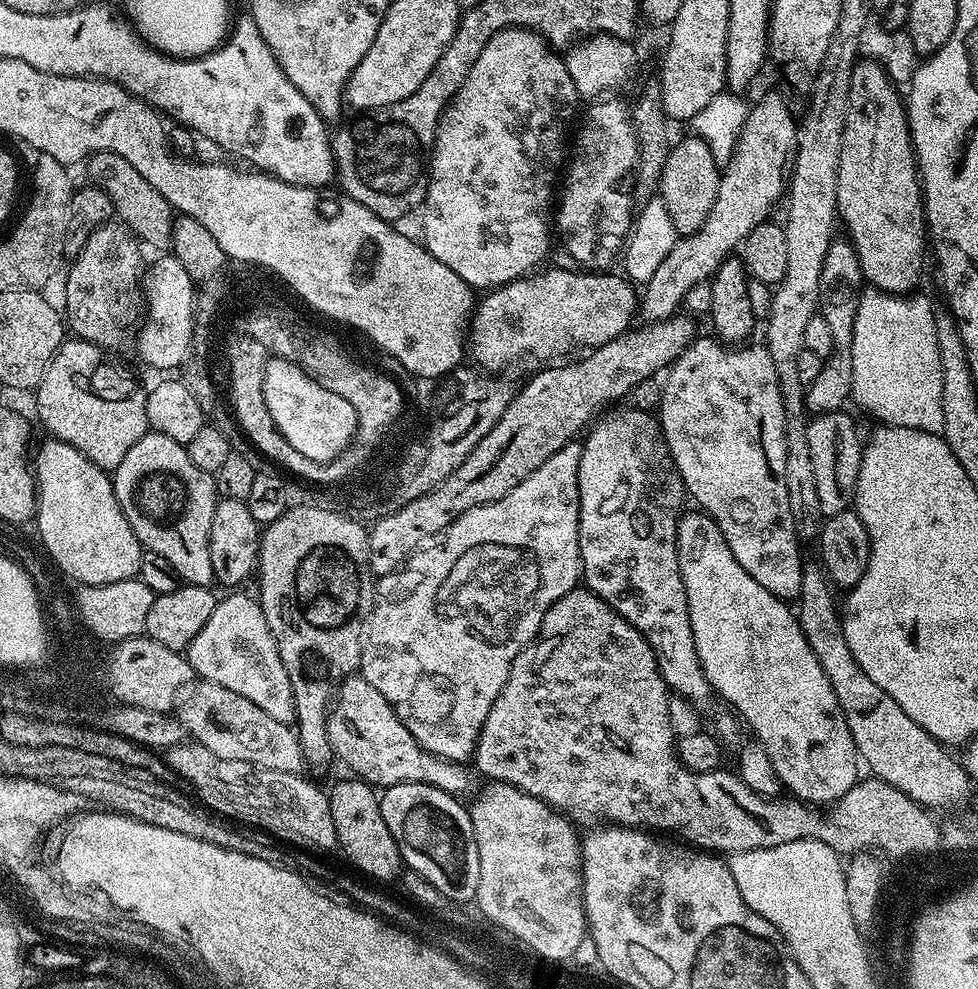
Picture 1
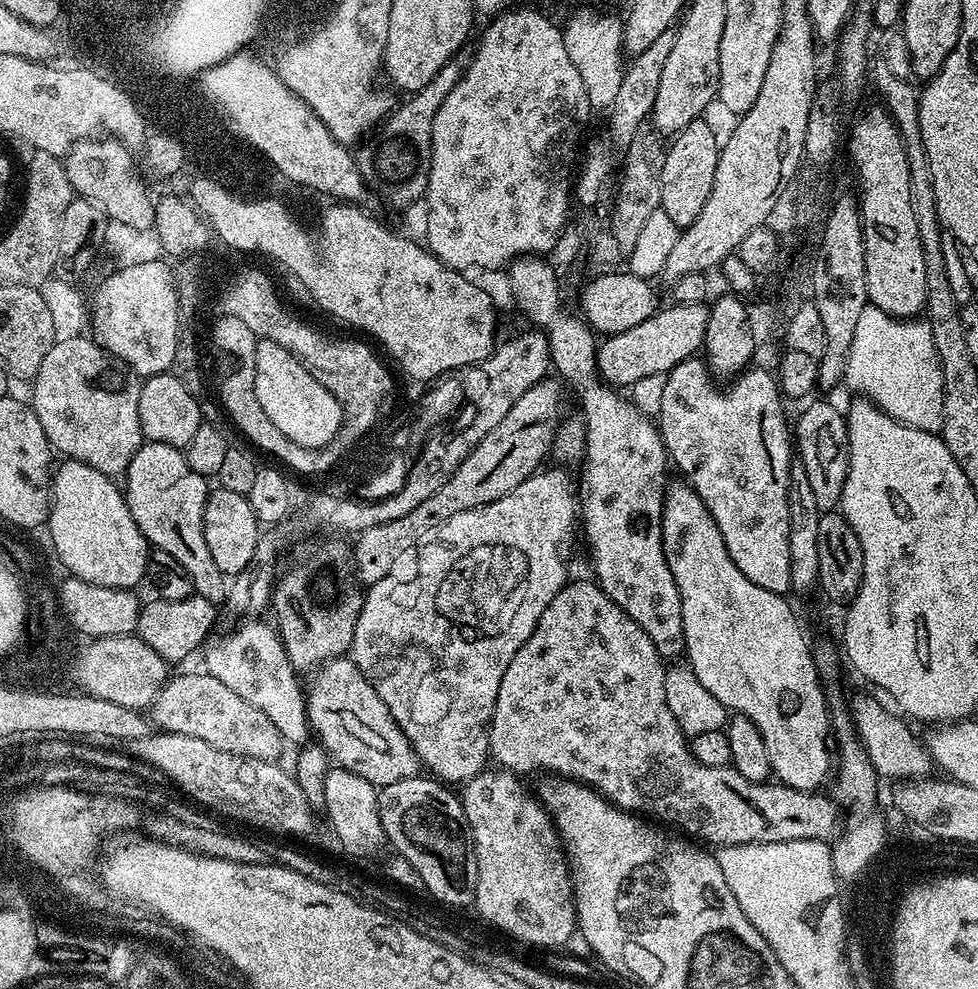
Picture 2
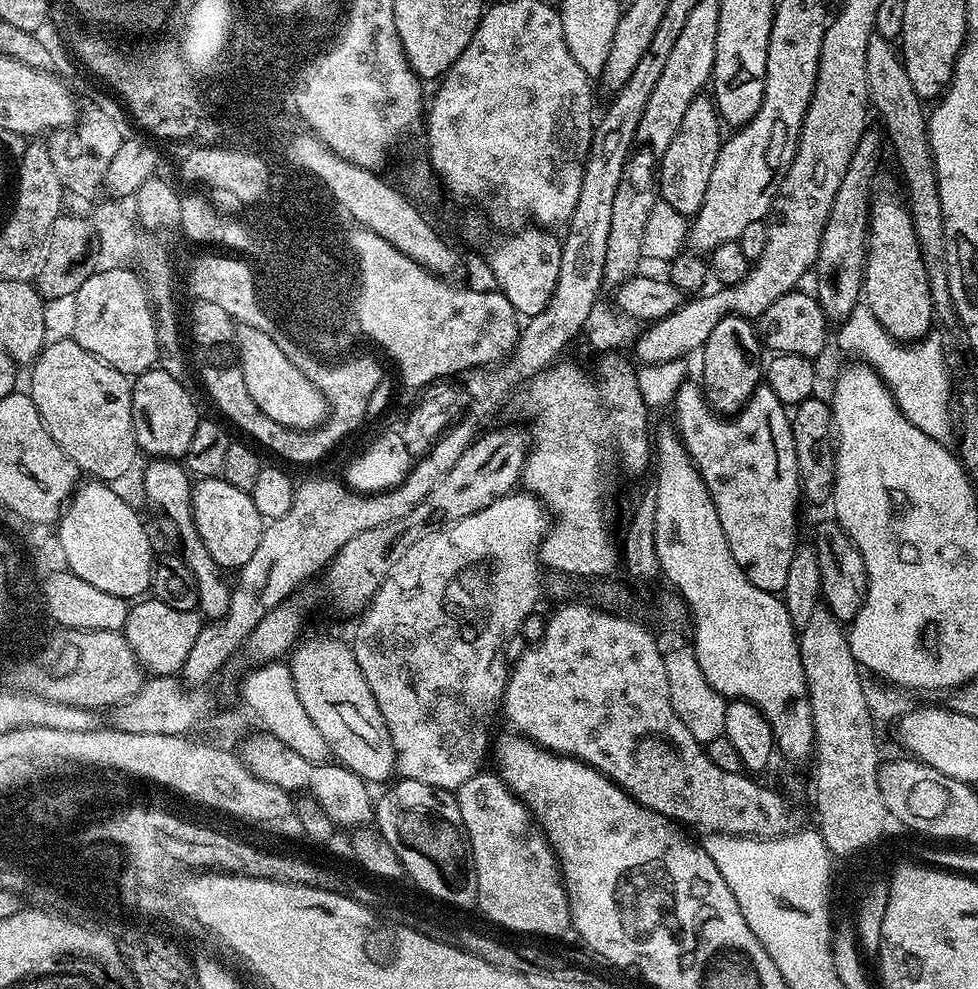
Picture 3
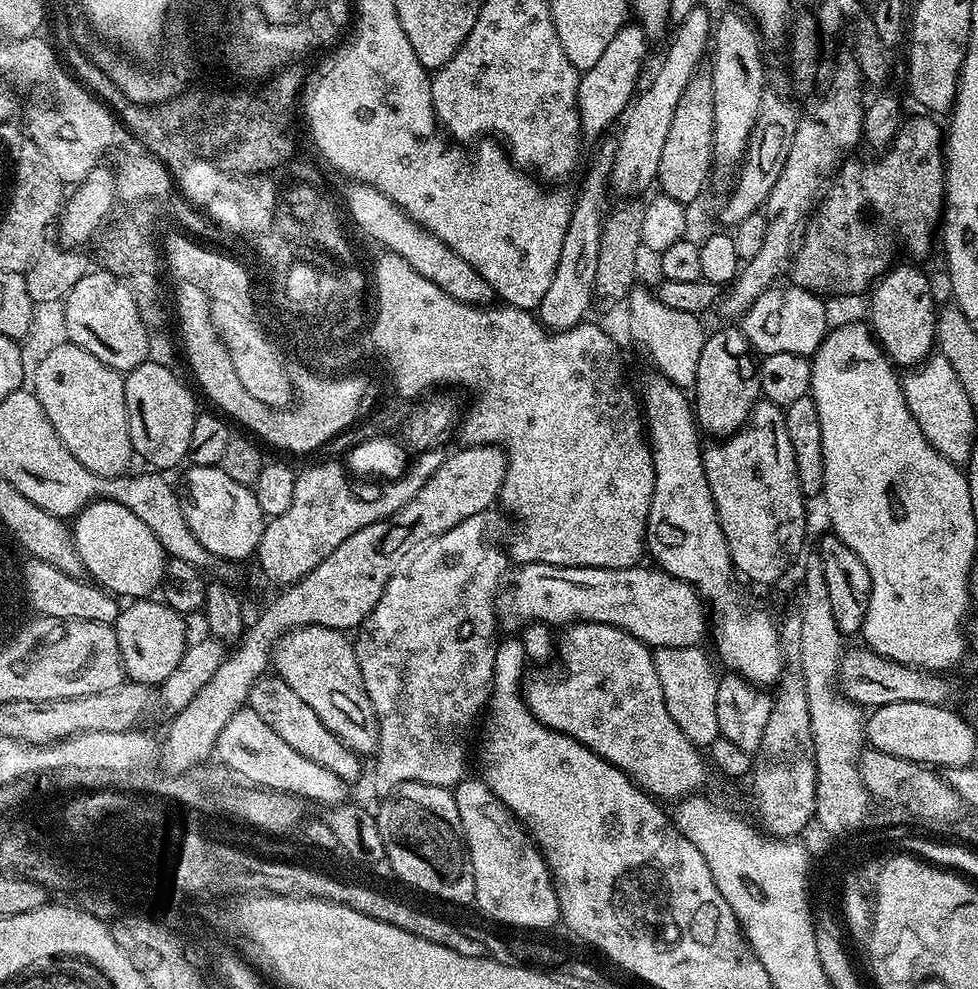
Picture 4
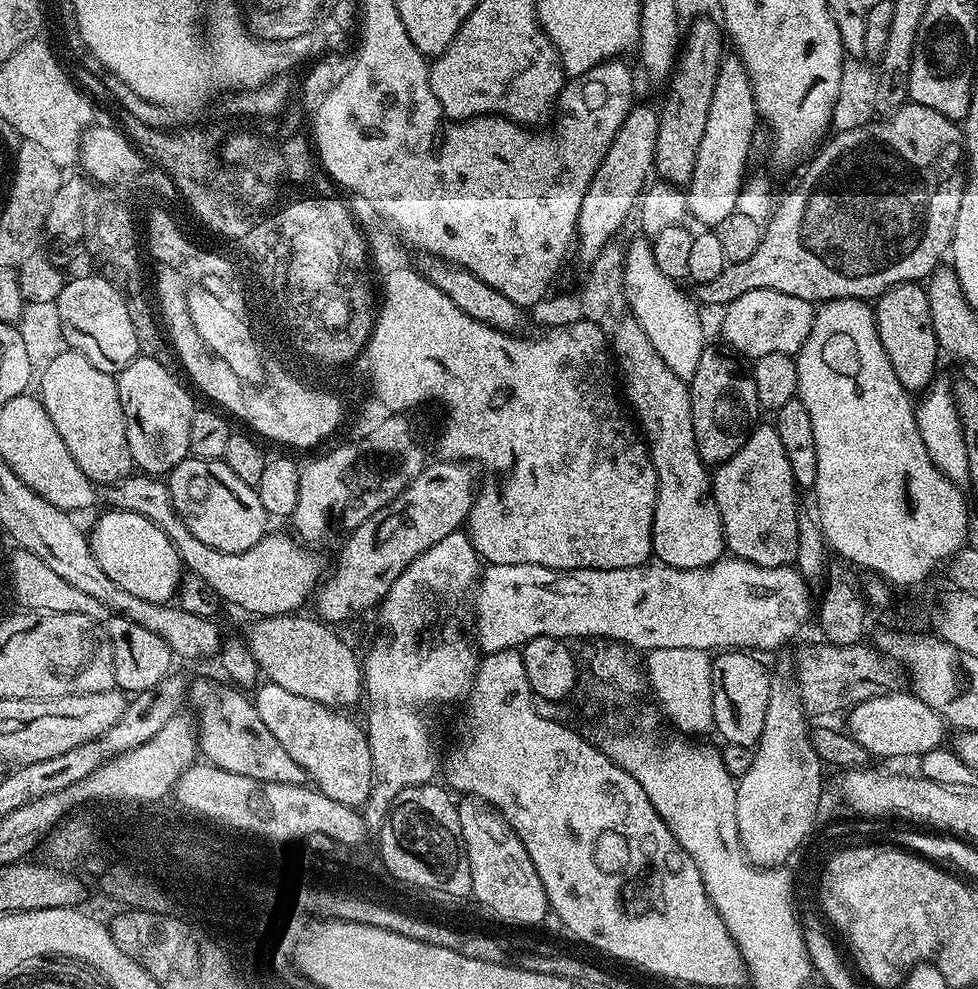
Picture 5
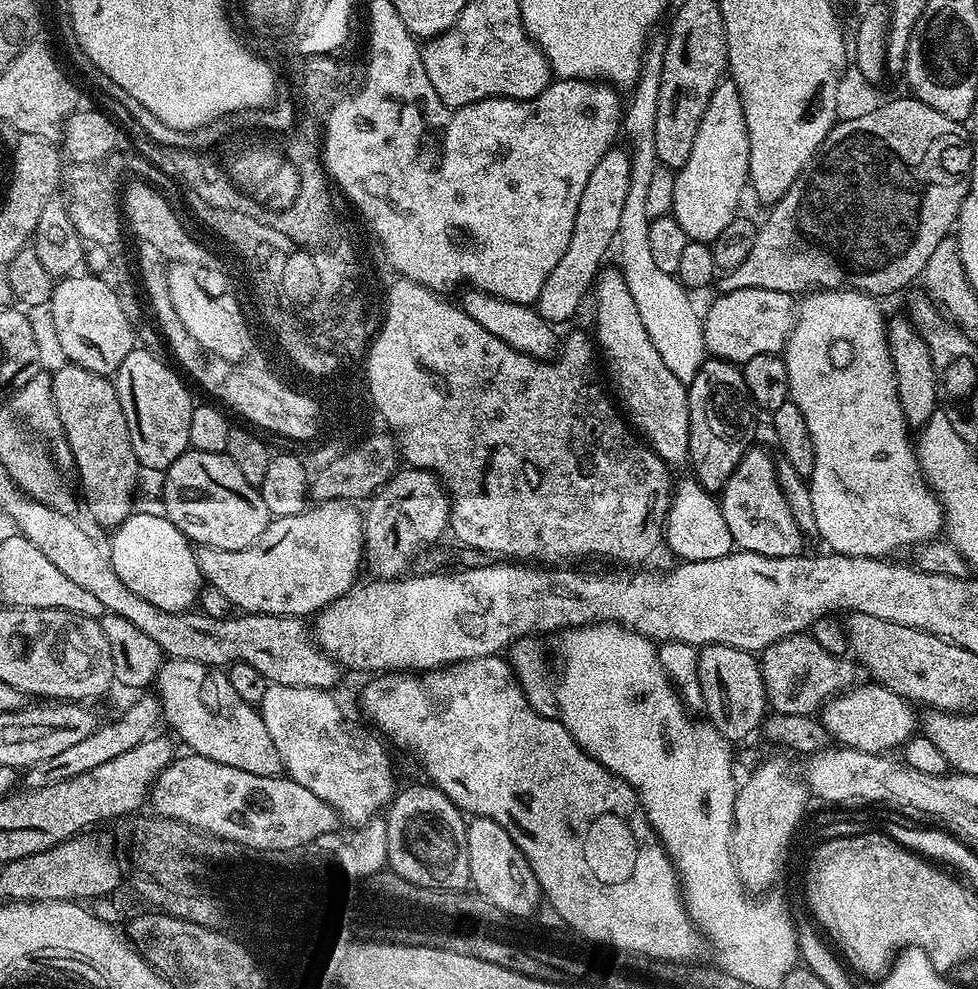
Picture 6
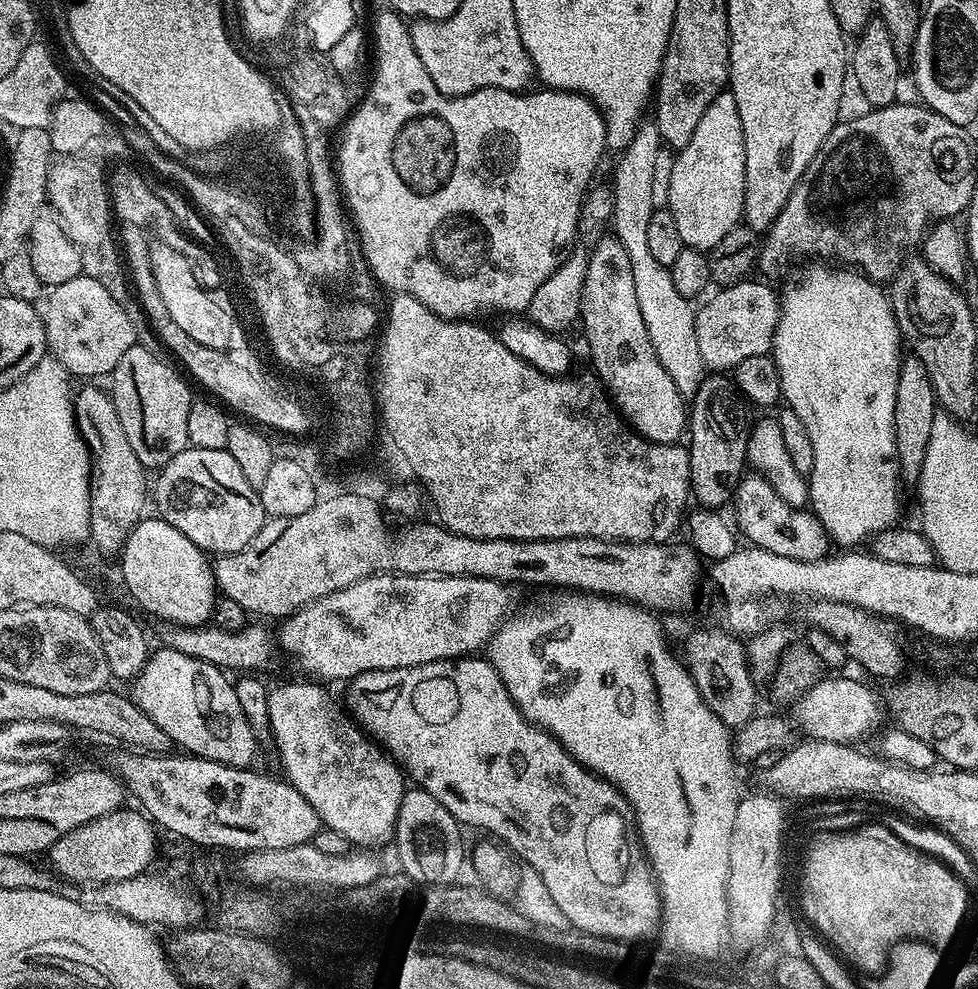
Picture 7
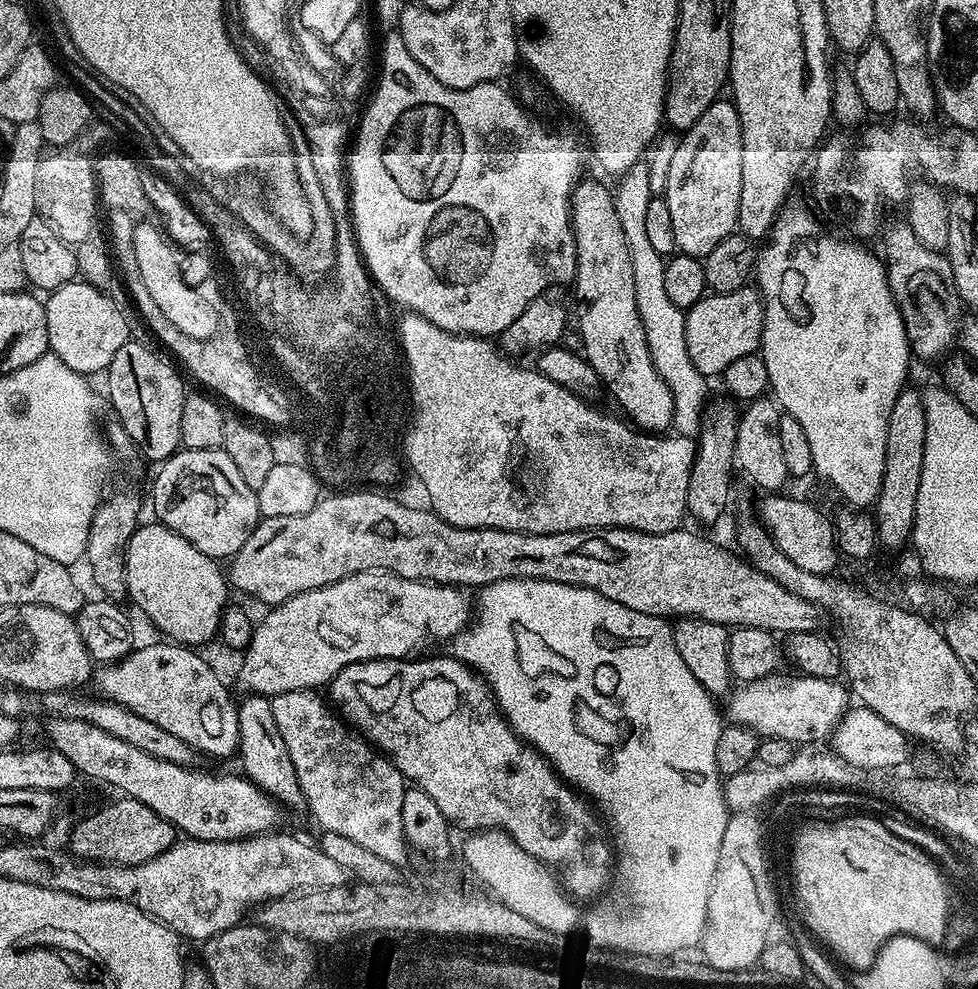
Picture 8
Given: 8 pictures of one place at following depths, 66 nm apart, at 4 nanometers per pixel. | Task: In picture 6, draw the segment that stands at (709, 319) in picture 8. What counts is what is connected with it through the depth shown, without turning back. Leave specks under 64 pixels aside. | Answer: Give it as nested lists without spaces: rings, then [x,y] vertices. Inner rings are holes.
[[[747,288],[717,297],[702,316],[704,347],[709,357],[730,360],[733,364],[742,366],[750,358],[758,358],[758,354],[783,353],[784,344],[796,324],[798,311],[797,301],[789,293]]]

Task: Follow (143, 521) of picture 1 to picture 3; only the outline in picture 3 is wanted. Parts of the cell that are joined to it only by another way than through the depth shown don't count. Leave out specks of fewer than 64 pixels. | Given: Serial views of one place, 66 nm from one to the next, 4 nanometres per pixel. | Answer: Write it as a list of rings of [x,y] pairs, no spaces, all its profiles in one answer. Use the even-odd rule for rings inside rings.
[[[156,458],[151,463],[152,465],[144,472],[144,496],[154,511],[161,512],[168,519],[169,526],[176,531],[176,536],[180,539],[179,555],[184,557],[186,566],[190,566],[190,570],[194,570],[194,578],[198,582],[199,611],[209,621],[218,622],[230,606],[232,584],[224,577],[227,576],[225,569],[221,568],[218,562],[214,562],[214,558],[210,558],[210,550],[206,550],[196,529],[196,524],[192,521],[193,481],[183,463],[177,462],[175,459]]]

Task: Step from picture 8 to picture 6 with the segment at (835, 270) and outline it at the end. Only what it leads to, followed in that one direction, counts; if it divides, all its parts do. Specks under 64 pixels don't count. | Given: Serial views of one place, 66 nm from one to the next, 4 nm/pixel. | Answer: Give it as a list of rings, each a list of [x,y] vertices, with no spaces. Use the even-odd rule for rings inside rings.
[[[834,288],[831,290],[813,290],[803,297],[799,301],[798,311],[796,314],[796,324],[792,327],[792,332],[788,336],[788,341],[784,344],[784,351],[782,353],[784,361],[786,362],[786,374],[790,374],[790,390],[788,395],[791,403],[798,406],[798,410],[802,410],[802,418],[806,418],[806,427],[810,429],[810,438],[814,442],[814,470],[810,477],[810,496],[813,498],[814,506],[814,519],[817,523],[817,534],[821,541],[825,540],[829,544],[833,553],[841,556],[875,556],[877,558],[892,558],[895,557],[895,552],[900,552],[903,548],[911,549],[913,546],[922,544],[932,540],[933,538],[941,535],[944,527],[944,507],[940,504],[940,500],[936,497],[932,487],[928,485],[927,480],[924,478],[924,471],[920,468],[920,457],[917,449],[914,447],[914,440],[910,435],[910,429],[906,418],[902,414],[902,406],[898,402],[898,390],[896,389],[896,379],[894,378],[894,366],[892,365],[892,359],[890,358],[890,350],[888,349],[888,329],[886,327],[886,315],[879,308],[877,297],[869,296],[867,292],[854,292],[846,288]]]

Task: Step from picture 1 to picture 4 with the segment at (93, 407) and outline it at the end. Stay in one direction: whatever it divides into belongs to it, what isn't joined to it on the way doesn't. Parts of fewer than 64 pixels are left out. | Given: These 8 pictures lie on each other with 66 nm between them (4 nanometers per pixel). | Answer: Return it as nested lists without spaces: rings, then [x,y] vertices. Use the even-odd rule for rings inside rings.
[[[65,342],[50,350],[39,362],[36,372],[30,376],[30,388],[38,402],[42,402],[42,410],[46,410],[46,418],[50,418],[50,426],[54,426],[58,438],[62,438],[66,450],[70,450],[86,470],[99,476],[123,476],[133,467],[126,390],[121,373],[98,362],[98,358],[82,350],[82,346]]]

